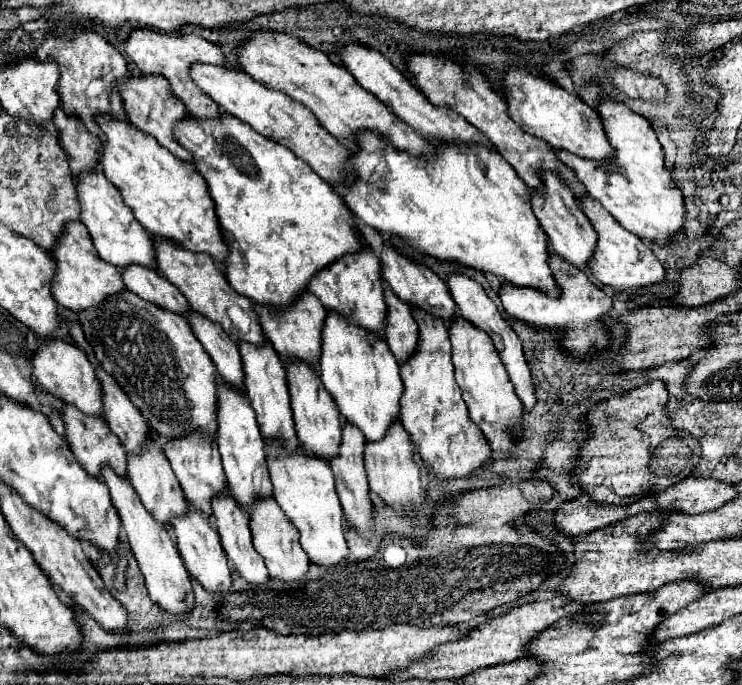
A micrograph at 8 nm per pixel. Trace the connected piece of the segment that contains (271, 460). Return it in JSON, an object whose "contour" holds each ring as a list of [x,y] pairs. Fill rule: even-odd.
{"contour":[[[280,442],[266,444],[268,452],[268,468],[270,468],[270,480],[274,484],[274,500],[278,506],[284,510],[288,520],[294,524],[294,528],[300,534],[300,546],[308,554],[310,562],[322,568],[334,568],[340,560],[348,558],[348,544],[346,544],[346,534],[344,534],[344,512],[340,498],[336,494],[336,484],[334,484],[334,474],[330,466],[324,460],[318,460],[314,456],[306,456],[302,450],[296,450],[292,454],[280,450]]]}

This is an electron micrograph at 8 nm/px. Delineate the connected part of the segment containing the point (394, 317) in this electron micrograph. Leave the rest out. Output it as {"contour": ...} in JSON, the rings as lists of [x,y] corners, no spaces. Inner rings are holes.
{"contour":[[[392,290],[390,296],[386,296],[386,304],[390,304],[390,328],[386,328],[386,344],[398,362],[406,362],[418,348],[418,324],[412,316],[412,310],[402,304],[402,300],[398,300]]]}

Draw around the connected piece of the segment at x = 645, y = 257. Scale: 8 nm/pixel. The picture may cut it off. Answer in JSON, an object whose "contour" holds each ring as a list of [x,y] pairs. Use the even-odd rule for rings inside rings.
{"contour":[[[592,196],[582,198],[580,202],[582,212],[586,212],[586,218],[598,232],[598,252],[596,258],[590,262],[590,272],[606,286],[612,286],[620,292],[636,294],[640,288],[650,288],[654,284],[662,284],[666,280],[666,268],[658,262],[654,252],[648,248],[644,240],[622,228],[604,208],[598,204]]]}

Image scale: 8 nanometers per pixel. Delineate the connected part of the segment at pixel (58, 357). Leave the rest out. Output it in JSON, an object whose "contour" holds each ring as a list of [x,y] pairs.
{"contour":[[[52,340],[44,342],[42,348],[38,348],[34,360],[34,378],[36,382],[52,396],[60,398],[66,404],[74,404],[84,414],[104,418],[104,404],[102,404],[102,382],[96,376],[96,366],[86,358],[86,354],[72,344]]]}

